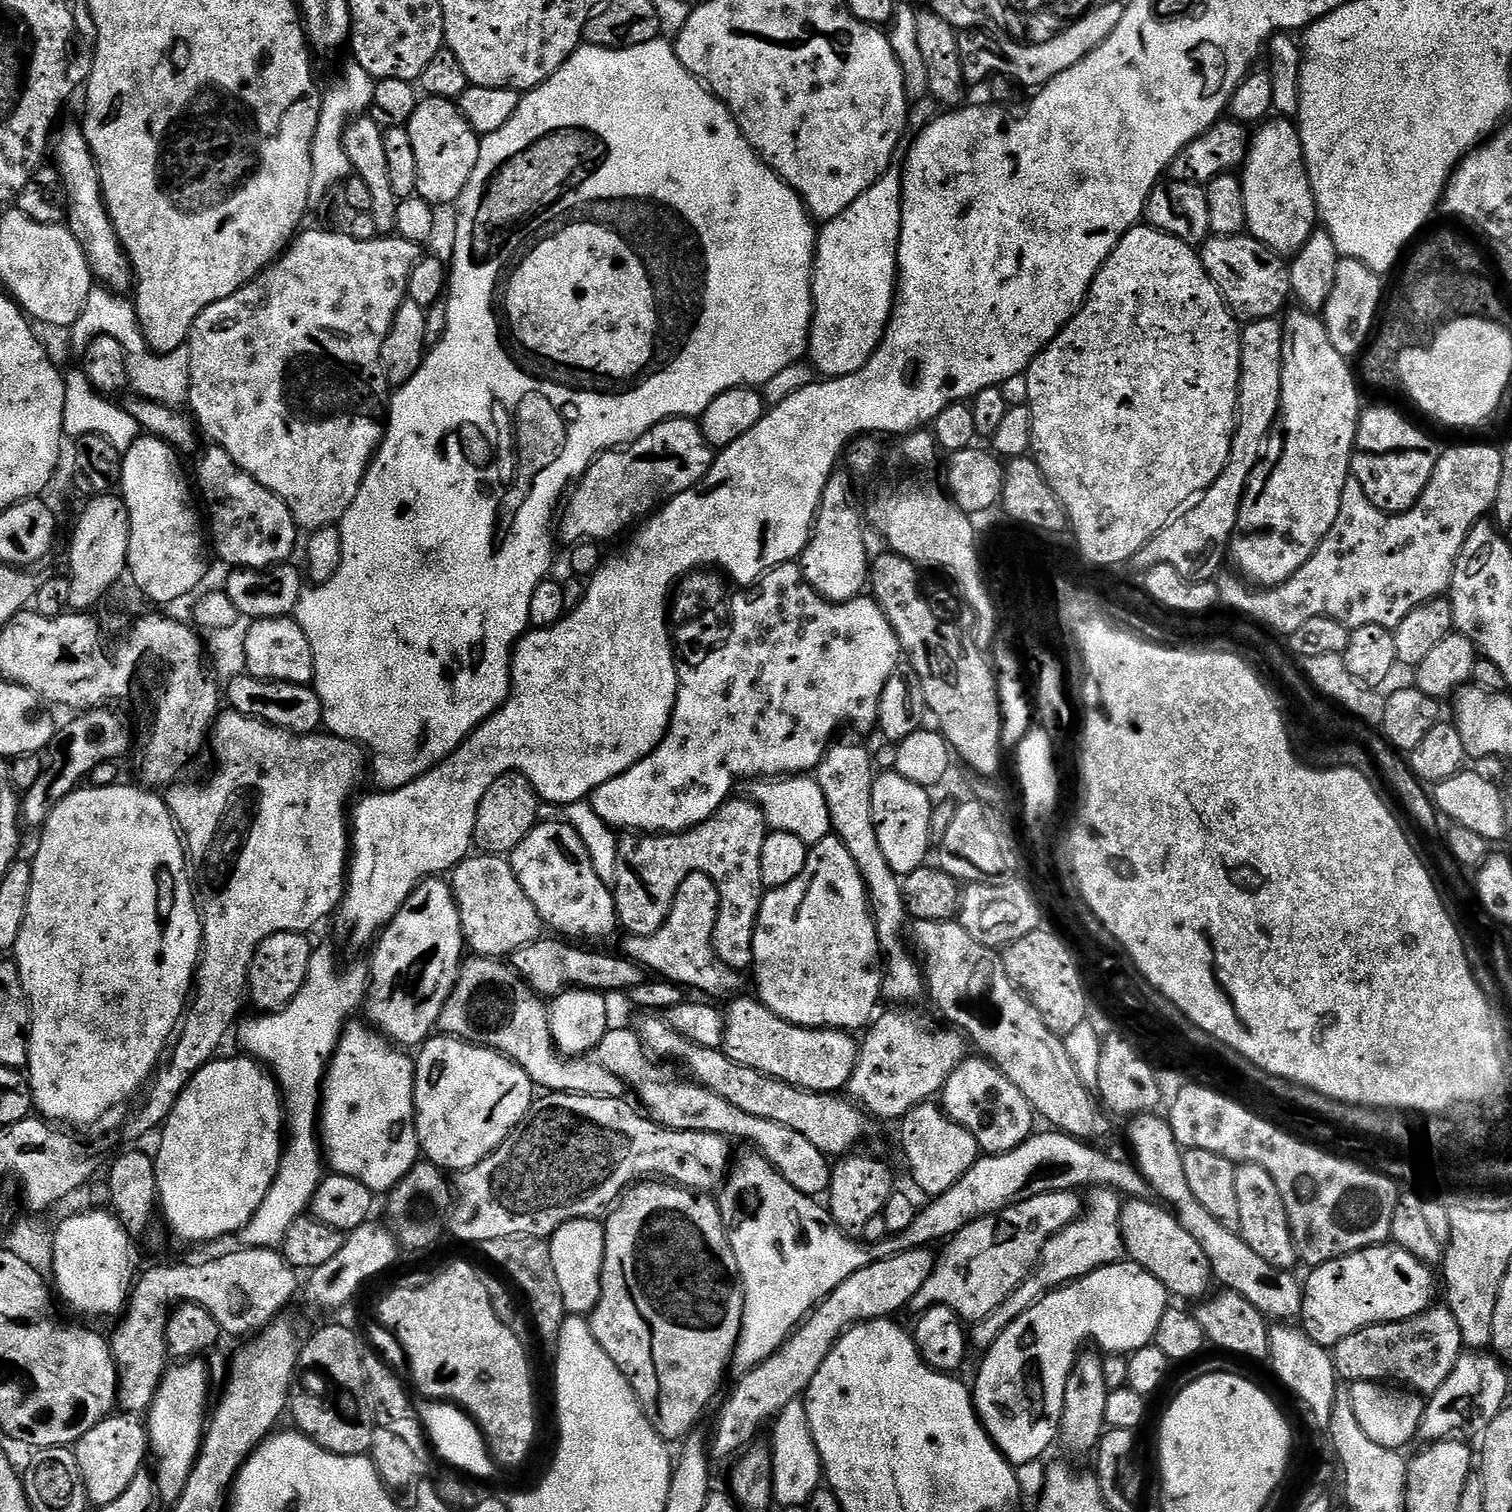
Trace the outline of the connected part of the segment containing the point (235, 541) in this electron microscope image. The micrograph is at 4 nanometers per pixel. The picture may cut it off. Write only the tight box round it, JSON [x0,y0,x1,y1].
[194,446,298,570]

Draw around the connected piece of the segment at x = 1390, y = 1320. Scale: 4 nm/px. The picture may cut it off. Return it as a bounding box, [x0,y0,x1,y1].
[1302,1243,1438,1348]

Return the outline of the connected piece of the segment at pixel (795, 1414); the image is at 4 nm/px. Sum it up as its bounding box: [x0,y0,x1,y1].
[772,1399,823,1506]

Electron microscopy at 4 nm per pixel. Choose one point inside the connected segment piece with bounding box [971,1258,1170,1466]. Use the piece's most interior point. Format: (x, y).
(1019, 1396)

